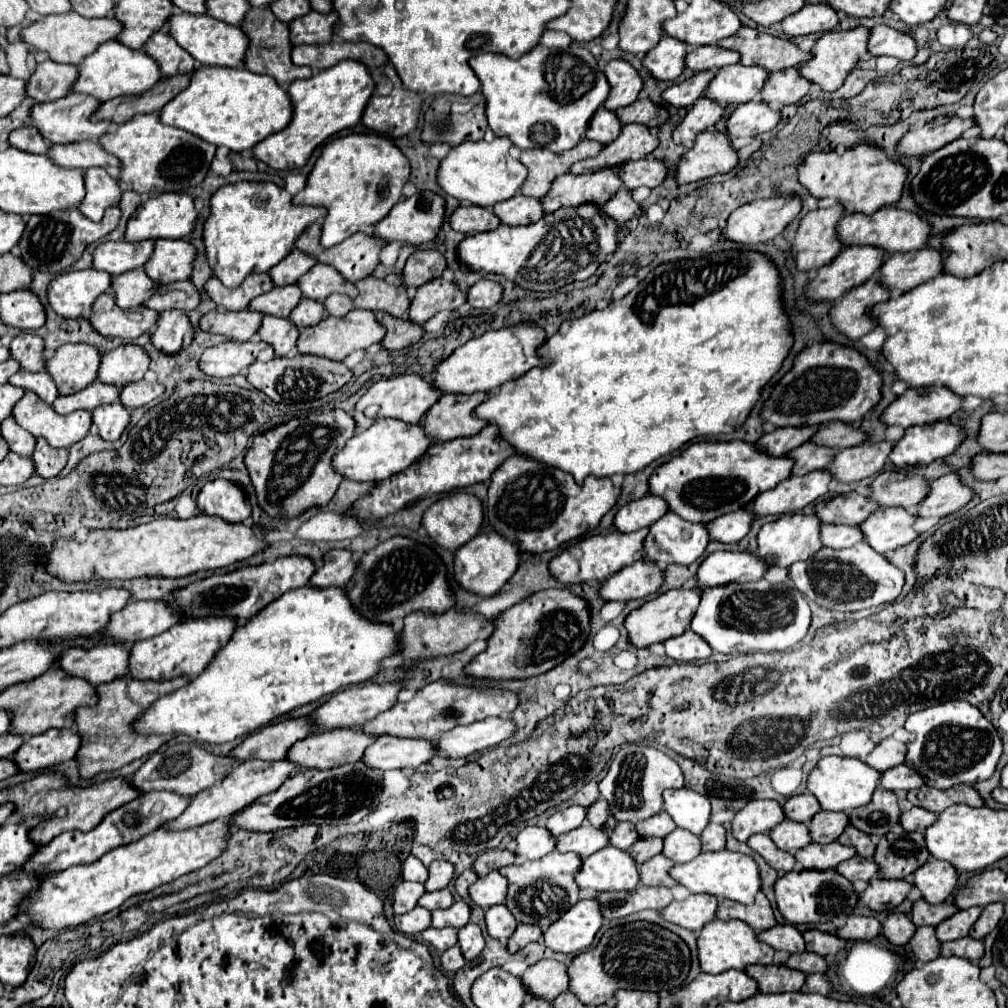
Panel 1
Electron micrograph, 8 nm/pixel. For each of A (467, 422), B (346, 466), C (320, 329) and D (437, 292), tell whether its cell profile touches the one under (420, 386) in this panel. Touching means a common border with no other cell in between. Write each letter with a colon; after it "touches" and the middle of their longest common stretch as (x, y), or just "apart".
A: touches (430, 408)
B: touches (383, 417)
C: apart
D: apart

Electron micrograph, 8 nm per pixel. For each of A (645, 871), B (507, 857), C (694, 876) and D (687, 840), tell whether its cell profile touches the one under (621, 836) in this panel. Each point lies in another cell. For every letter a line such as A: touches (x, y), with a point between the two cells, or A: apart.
A: apart
B: apart
C: apart
D: apart

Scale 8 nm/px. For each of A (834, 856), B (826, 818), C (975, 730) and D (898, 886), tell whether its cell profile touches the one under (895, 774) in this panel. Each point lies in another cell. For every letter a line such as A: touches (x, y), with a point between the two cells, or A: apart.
A: apart
B: apart
C: touches (915, 772)
D: apart

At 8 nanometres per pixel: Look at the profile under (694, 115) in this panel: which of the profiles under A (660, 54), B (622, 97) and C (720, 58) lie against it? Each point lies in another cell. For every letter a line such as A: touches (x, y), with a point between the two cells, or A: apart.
A: apart
B: apart
C: apart

